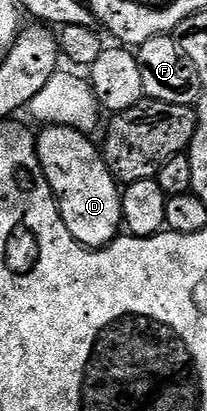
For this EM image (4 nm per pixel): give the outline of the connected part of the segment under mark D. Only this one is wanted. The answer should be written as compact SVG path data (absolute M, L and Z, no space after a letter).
M50 125L39 130L36 154L70 235L89 249L103 249L122 233L122 189L106 167L103 152L92 139L76 129Z

